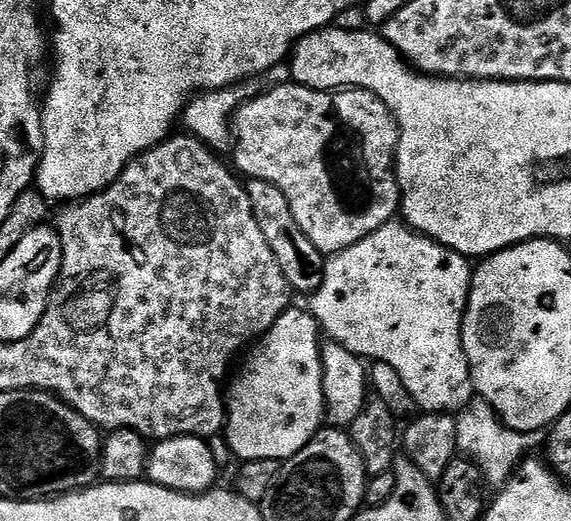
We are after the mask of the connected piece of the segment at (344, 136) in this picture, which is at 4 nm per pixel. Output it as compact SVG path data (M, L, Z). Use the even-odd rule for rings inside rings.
M290 82L272 87L252 100L244 99L233 115L234 167L244 177L277 186L285 194L297 226L321 253L343 252L373 230L392 223L391 215L401 208L399 180L395 177L399 126L383 99L358 86L324 90Z

